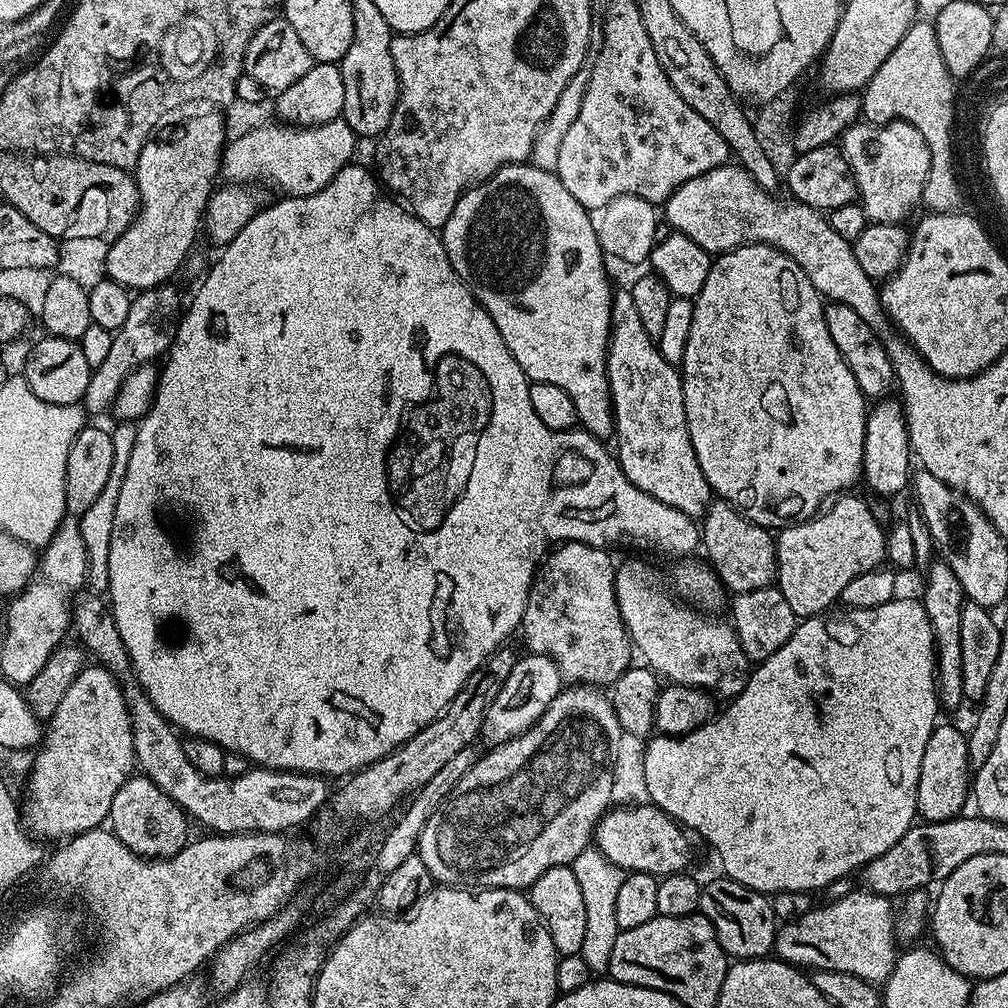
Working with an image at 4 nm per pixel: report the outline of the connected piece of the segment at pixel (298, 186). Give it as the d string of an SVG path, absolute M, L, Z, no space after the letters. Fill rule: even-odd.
M343 118L331 120L325 124L319 124L313 128L301 128L299 126L293 126L283 122L275 123L276 124L260 124L257 126L257 128L252 128L249 130L249 132L242 133L237 140L229 139L227 143L225 143L224 157L222 157L220 160L220 170L225 181L239 184L241 186L256 186L252 185L256 183L273 184L274 187L281 188L281 190L284 191L281 193L287 194L288 196L309 196L310 194L314 194L318 190L322 190L325 186L327 186L331 180L336 177L338 170L342 170L348 164L353 163L355 156L352 155L354 155L356 152L356 143L358 143L358 137L355 130L353 130L353 128L351 128Z

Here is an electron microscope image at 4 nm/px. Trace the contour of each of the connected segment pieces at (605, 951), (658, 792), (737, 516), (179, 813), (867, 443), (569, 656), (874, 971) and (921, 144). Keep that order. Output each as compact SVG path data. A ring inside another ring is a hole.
M590 846L570 865L574 878L578 878L578 887L582 890L582 903L586 905L586 934L582 941L580 956L590 966L594 974L607 973L610 966L610 954L614 951L614 938L621 932L618 921L614 919L614 902L622 886L625 873L614 866L598 851Z
M894 598L890 602L870 610L854 608L851 610L840 610L837 616L821 614L801 619L793 630L792 637L777 652L770 654L765 660L759 661L751 669L744 688L738 695L727 701L728 709L721 716L719 713L719 715L709 720L702 727L695 728L692 732L687 732L685 736L656 734L647 741L649 744L644 748L644 788L648 791L647 799L655 804L656 807L661 808L667 816L672 817L677 824L687 829L689 833L697 832L716 851L716 856L720 859L721 866L724 867L723 875L727 879L738 882L755 892L763 892L765 894L775 894L782 891L802 891L812 894L816 892L815 888L824 888L827 884L832 884L835 880L840 880L843 876L850 875L855 868L856 871L863 869L865 864L868 864L874 858L878 858L878 854L886 854L886 850L890 850L890 846L894 846L894 842L898 842L898 838L902 838L902 834L906 834L906 830L912 828L918 816L916 811L916 787L918 786L918 774L922 770L922 754L926 754L926 742L930 742L930 734L935 730L938 723L936 715L941 715L942 709L940 707L940 700L936 697L936 647L932 641L930 618L926 618L926 610L919 599L900 599Z
M719 498L713 499L708 513L702 517L702 552L705 552L703 555L707 563L729 593L739 594L773 587L776 578L776 542L773 533L761 524L746 519L731 504Z
M143 774L129 776L114 794L114 802L110 806L110 830L126 845L131 852L145 858L163 858L178 854L190 842L188 824L190 817L183 808L167 796L161 788L154 786L150 777Z
M876 402L868 408L860 467L863 483L868 483L870 491L877 492L880 496L896 496L904 487L909 487L914 453L912 444L908 441L908 423L904 417L903 405L898 402L884 403L888 402Z
M565 542L545 555L528 591L522 621L527 651L552 657L568 686L610 686L634 664L630 628L618 610L617 565L608 556L602 548Z
M859 891L848 892L821 908L813 906L797 920L781 923L776 933L775 955L785 964L804 970L838 970L854 974L868 984L883 985L894 970L898 955L894 904L877 892Z
M904 120L884 125L856 122L843 133L840 148L851 166L858 200L869 221L875 224L903 223L916 204L921 203L932 165L932 155L922 134Z

